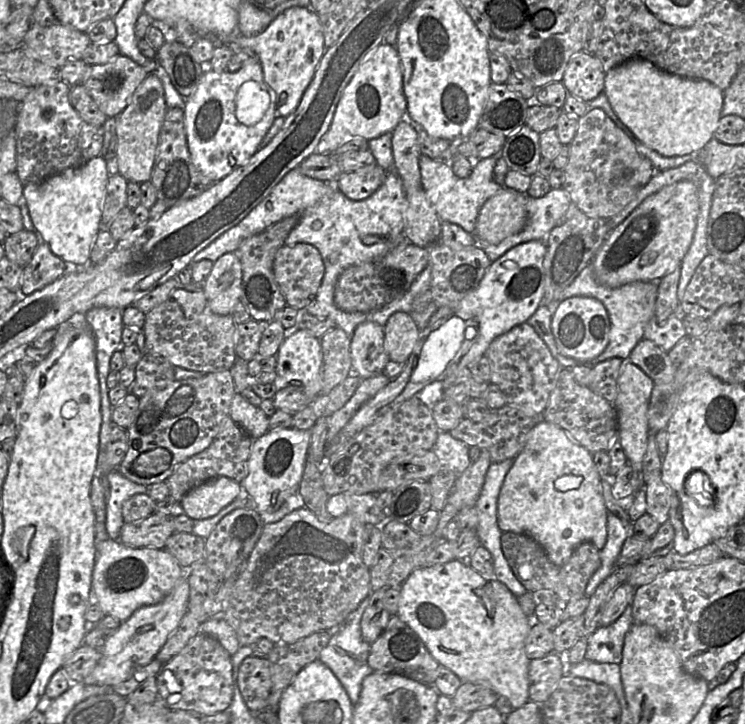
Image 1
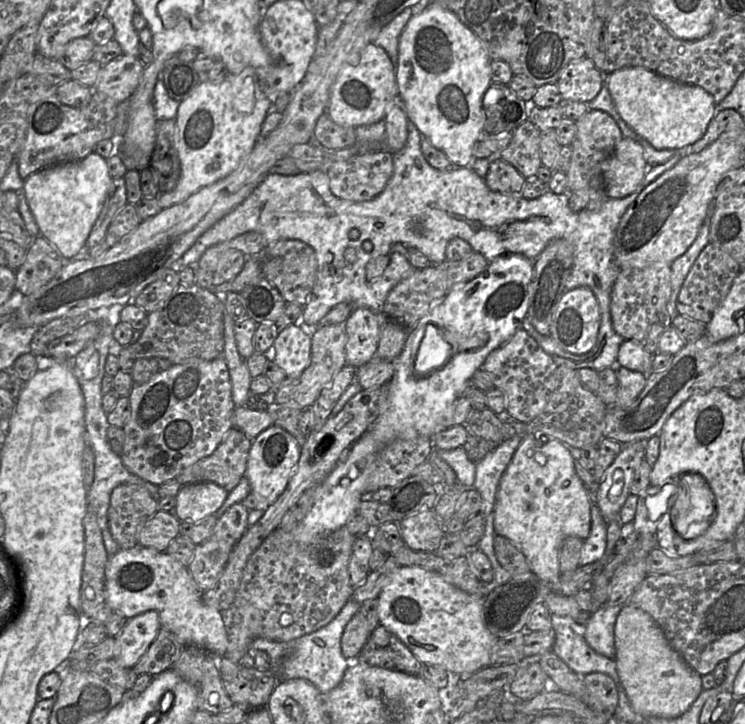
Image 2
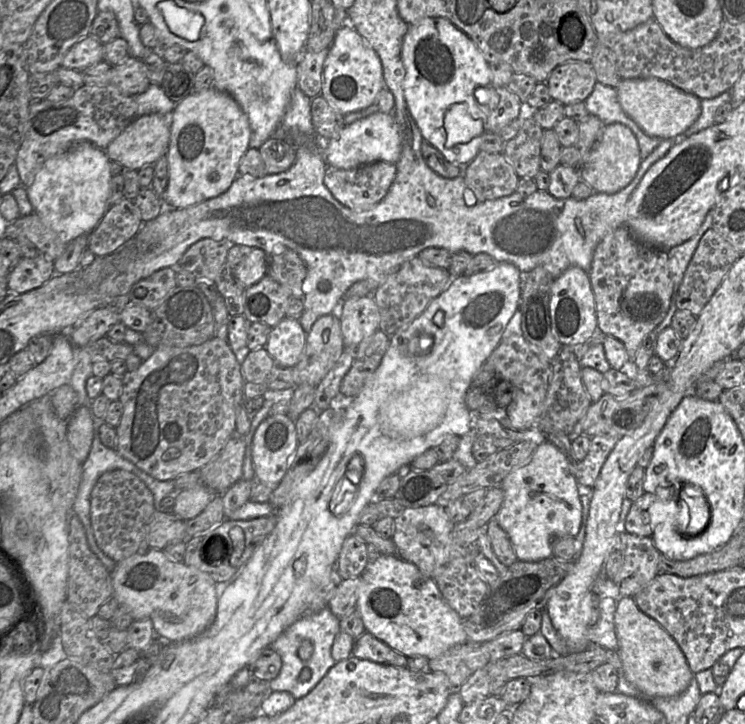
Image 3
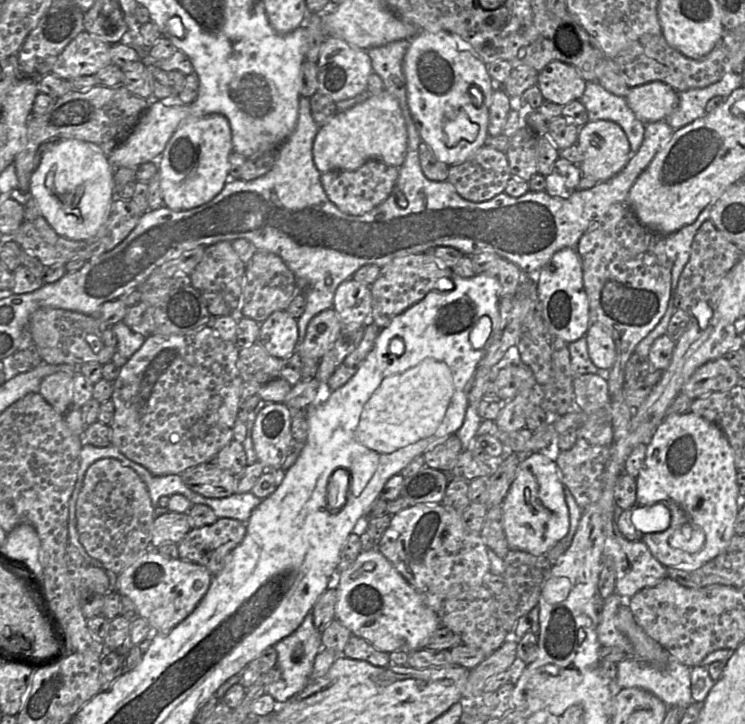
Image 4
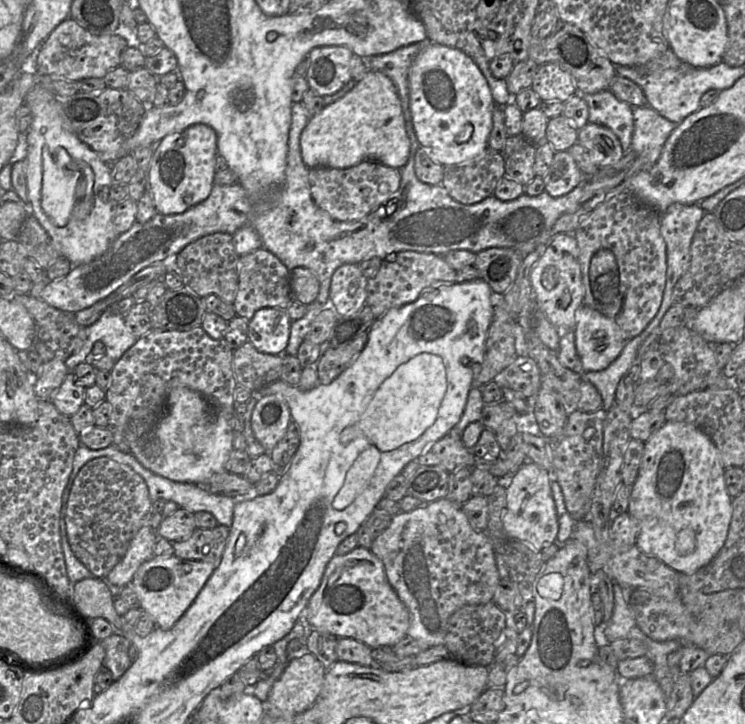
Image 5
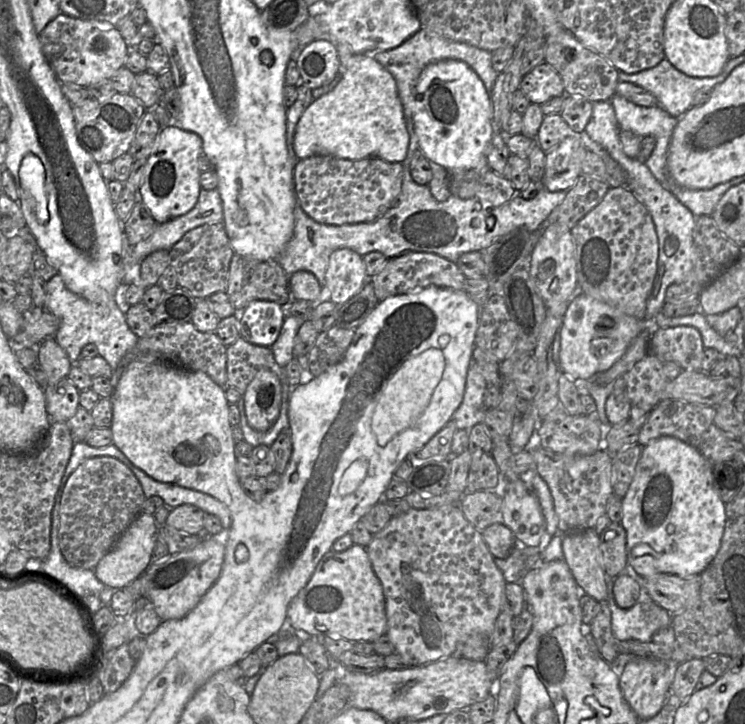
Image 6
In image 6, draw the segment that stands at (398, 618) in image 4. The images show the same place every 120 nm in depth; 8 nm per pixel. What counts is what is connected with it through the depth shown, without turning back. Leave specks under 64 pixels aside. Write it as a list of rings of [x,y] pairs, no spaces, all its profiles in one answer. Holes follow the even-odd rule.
[[[353,544],[342,552],[327,552],[306,585],[289,603],[286,620],[294,631],[303,630],[311,636],[328,635],[352,642],[373,642],[386,635],[383,587],[372,568],[366,548]]]

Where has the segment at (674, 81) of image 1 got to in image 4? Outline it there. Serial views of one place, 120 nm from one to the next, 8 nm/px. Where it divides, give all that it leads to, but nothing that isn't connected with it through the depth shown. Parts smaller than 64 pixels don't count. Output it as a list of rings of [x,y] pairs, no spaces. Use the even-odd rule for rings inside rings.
[[[661,81],[630,87],[625,100],[644,124],[665,120],[678,104],[678,93]]]

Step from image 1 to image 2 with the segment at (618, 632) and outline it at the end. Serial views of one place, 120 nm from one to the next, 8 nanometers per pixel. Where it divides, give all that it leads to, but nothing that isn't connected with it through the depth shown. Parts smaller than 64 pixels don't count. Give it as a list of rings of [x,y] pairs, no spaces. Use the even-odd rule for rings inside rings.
[[[604,604],[586,622],[585,640],[597,653],[615,659],[614,629],[623,605]]]

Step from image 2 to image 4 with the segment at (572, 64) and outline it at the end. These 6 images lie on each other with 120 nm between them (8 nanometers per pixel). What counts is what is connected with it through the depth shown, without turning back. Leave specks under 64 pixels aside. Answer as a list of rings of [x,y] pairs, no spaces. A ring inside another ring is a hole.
[[[554,60],[538,72],[536,85],[544,100],[564,106],[581,98],[586,81],[575,67]]]

